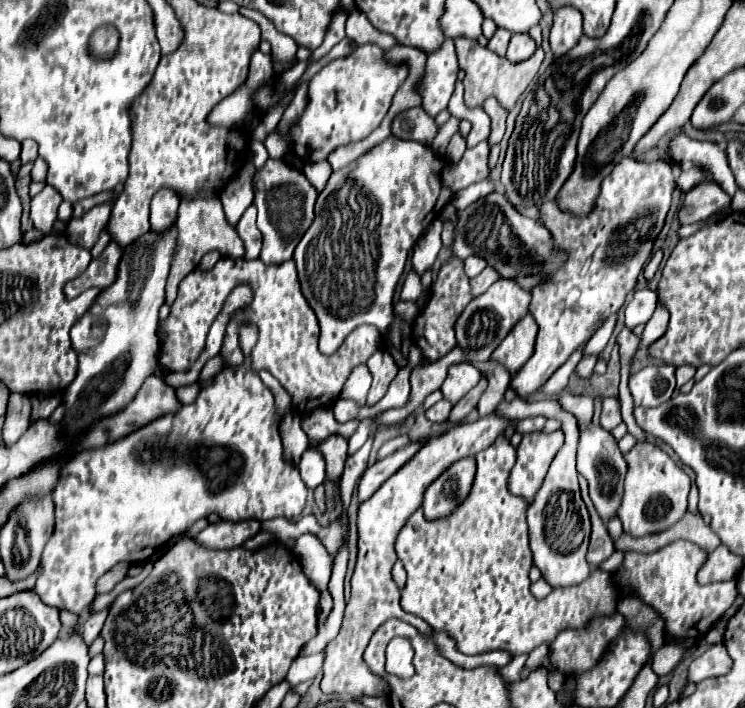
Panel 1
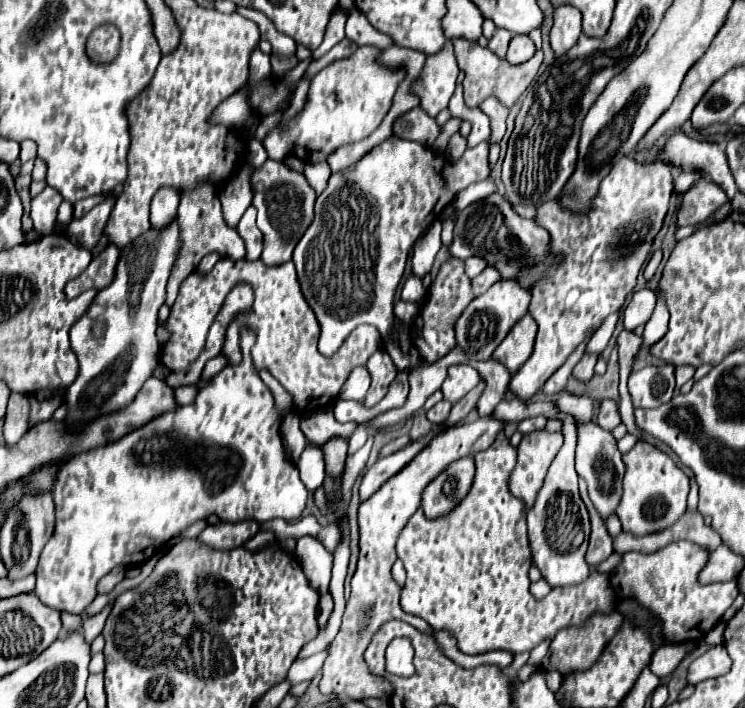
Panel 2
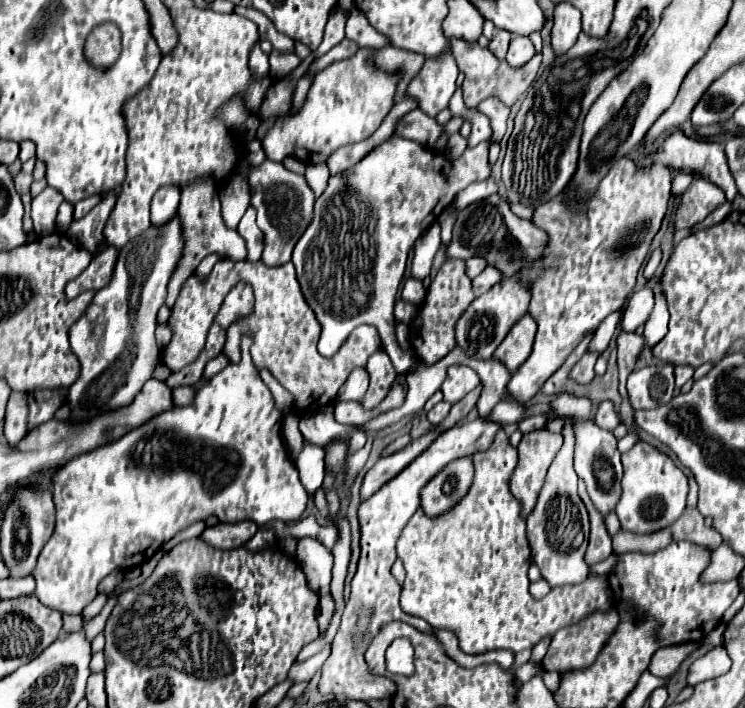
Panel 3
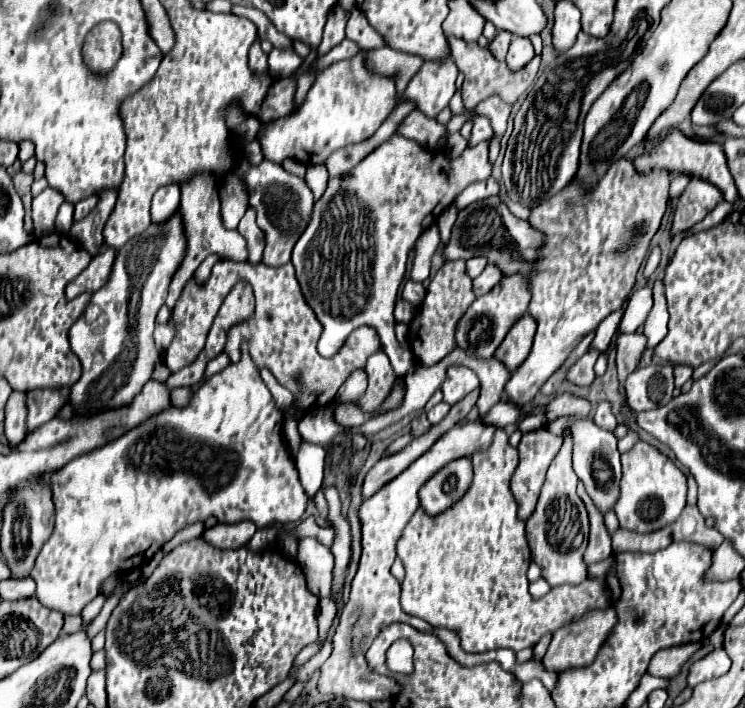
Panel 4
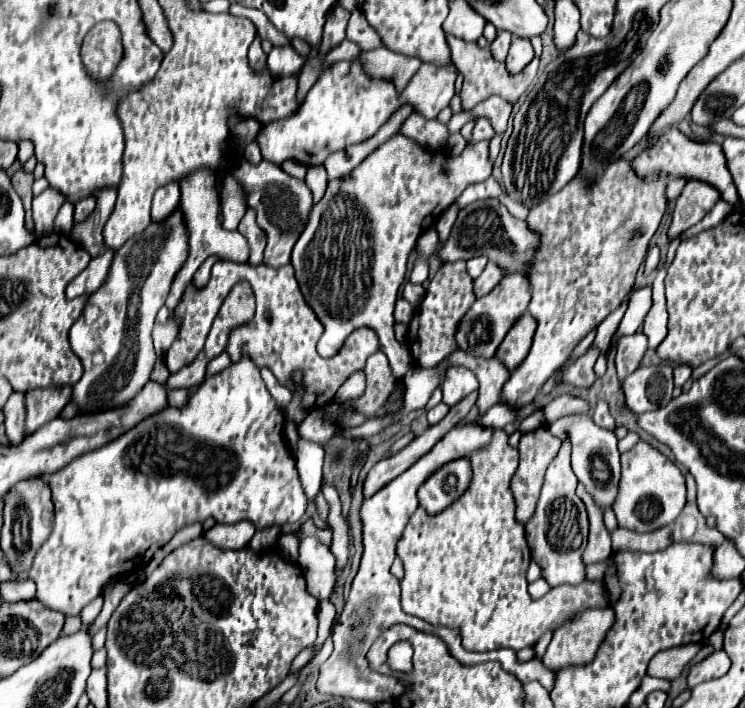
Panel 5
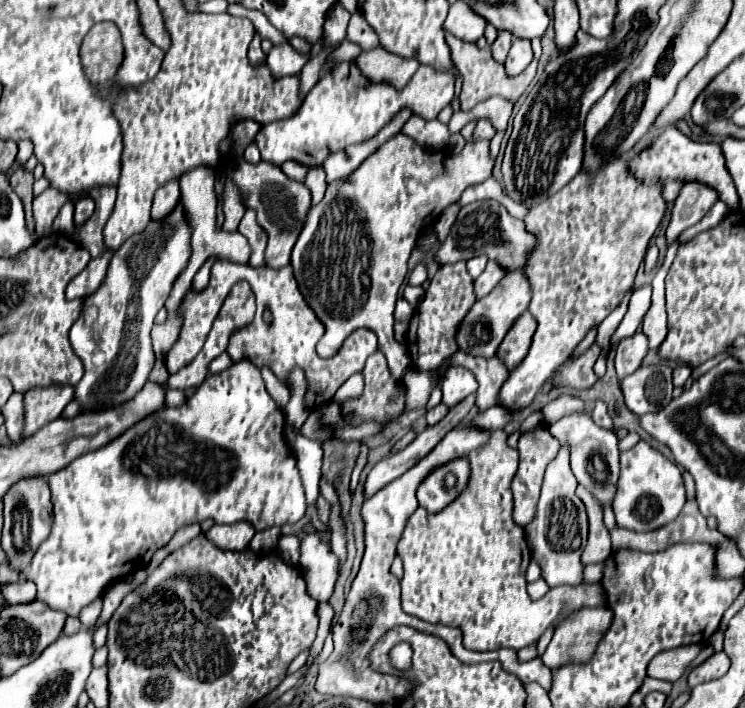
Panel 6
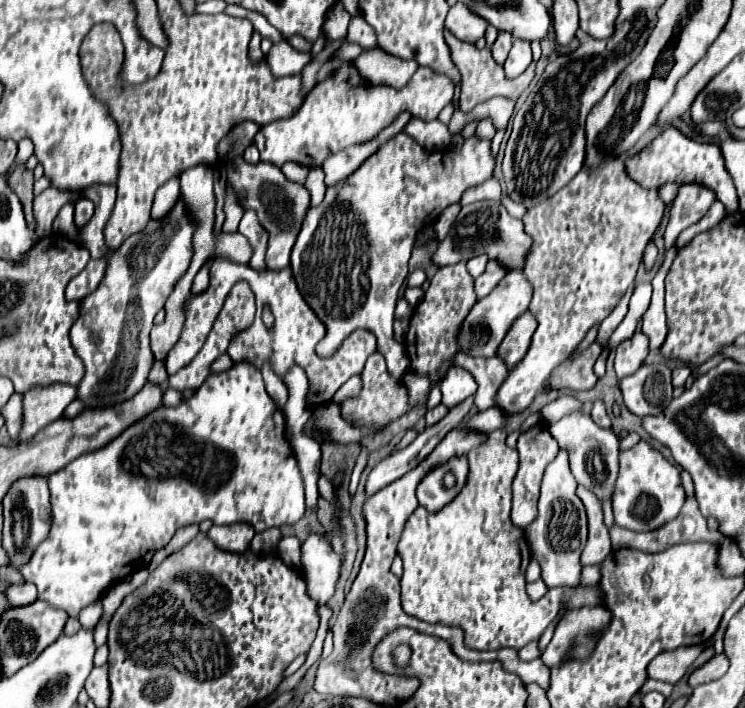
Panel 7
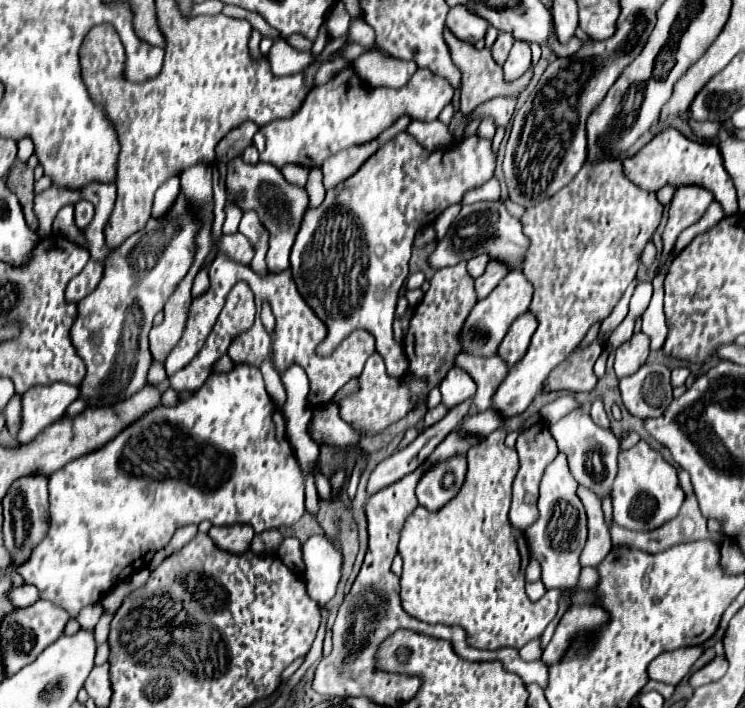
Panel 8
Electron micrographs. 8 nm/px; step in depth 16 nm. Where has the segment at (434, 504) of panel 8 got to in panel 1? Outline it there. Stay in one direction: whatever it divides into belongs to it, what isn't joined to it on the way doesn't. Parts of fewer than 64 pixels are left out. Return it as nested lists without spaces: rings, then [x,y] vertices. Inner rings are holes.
[[[462,458],[450,464],[426,490],[422,510],[428,520],[438,520],[456,510],[470,494],[476,474],[474,458]]]

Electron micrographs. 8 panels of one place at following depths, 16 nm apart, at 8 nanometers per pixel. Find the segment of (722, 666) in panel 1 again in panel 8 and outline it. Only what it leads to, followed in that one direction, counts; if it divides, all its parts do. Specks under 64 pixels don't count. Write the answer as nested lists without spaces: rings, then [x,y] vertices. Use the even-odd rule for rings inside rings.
[[[714,658],[714,660],[712,660],[710,664],[706,664],[702,670],[698,670],[698,672],[694,672],[694,674],[690,676],[690,684],[692,684],[694,688],[698,688],[698,686],[704,686],[704,684],[716,682],[716,680],[720,680],[720,678],[726,674],[726,668],[728,668],[728,664],[726,664],[724,658]]]

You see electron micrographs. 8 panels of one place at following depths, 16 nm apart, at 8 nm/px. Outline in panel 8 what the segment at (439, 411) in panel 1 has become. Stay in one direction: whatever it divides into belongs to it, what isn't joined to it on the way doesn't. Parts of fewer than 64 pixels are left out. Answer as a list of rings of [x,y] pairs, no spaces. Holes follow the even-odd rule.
[[[438,404],[436,408],[430,408],[428,412],[426,412],[426,416],[424,416],[424,426],[428,428],[428,426],[432,426],[432,424],[436,424],[438,420],[442,420],[444,418],[444,414],[448,412],[448,408],[444,406],[444,404]]]

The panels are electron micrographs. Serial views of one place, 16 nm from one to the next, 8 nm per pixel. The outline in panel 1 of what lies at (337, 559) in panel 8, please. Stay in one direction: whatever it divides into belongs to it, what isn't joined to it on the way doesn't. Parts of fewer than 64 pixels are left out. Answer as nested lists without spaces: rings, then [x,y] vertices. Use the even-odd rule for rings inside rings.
[[[304,534],[296,540],[294,556],[296,560],[300,560],[300,566],[304,568],[308,580],[312,580],[314,588],[326,592],[332,570],[332,556],[324,548],[324,544],[314,534]]]

